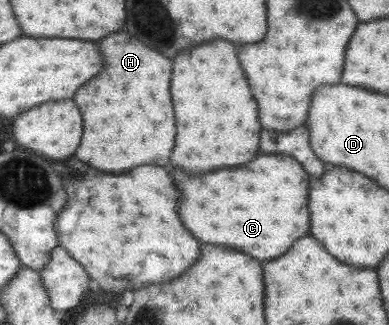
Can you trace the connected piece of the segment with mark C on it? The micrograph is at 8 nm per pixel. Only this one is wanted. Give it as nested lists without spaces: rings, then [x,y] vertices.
[[[261,154],[261,158],[257,158],[253,162],[247,162],[247,166],[225,168],[225,170],[217,170],[217,172],[209,172],[209,174],[201,174],[201,176],[187,176],[187,172],[183,172],[181,168],[173,167],[173,174],[177,174],[177,186],[181,186],[181,194],[183,194],[181,196],[181,218],[185,218],[185,226],[189,226],[189,230],[193,230],[193,234],[197,234],[197,238],[201,238],[201,242],[223,244],[227,248],[241,250],[243,254],[253,254],[253,258],[273,260],[273,258],[285,254],[295,240],[299,240],[301,236],[309,234],[309,210],[307,210],[309,176],[307,176],[307,172],[301,166],[303,166],[302,163],[297,162],[291,156],[285,156],[285,154]]]

